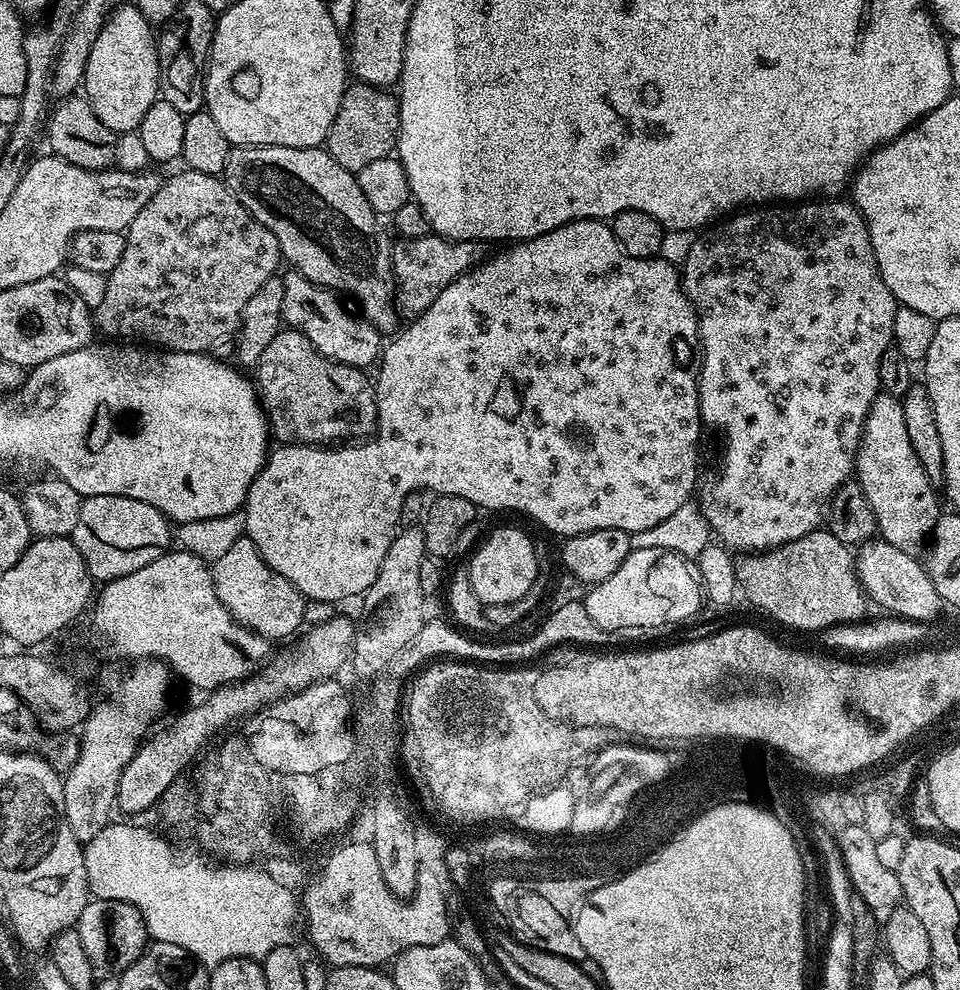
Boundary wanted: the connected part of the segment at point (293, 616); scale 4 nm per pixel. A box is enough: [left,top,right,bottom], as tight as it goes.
[211,539,305,642]

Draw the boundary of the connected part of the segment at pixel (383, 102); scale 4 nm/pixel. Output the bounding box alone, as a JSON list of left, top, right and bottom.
[324,82,399,174]

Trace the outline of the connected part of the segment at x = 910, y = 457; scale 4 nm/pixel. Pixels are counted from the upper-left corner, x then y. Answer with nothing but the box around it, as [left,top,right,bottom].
[854,394,942,554]

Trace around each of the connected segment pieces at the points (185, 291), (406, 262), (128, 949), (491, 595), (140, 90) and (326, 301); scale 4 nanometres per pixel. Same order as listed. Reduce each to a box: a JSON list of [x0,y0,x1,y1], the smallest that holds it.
[[94,170,282,354],[392,234,485,322],[74,899,150,974],[466,528,542,605],[83,2,160,132],[283,270,382,370]]

